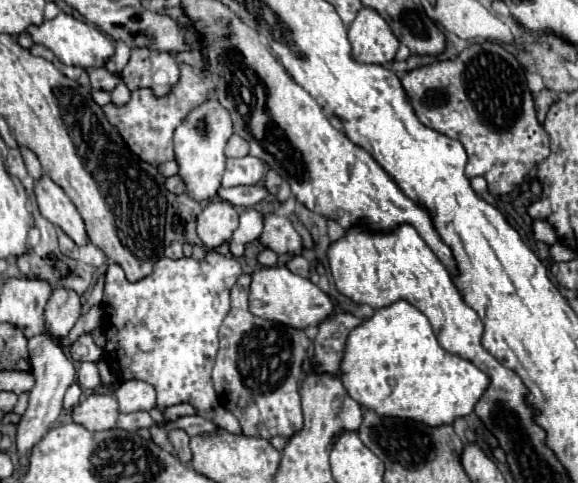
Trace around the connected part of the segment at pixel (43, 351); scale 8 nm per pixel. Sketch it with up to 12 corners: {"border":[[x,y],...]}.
{"border":[[48,332],[28,340],[36,384],[18,426],[20,460],[62,412],[76,368]]}

